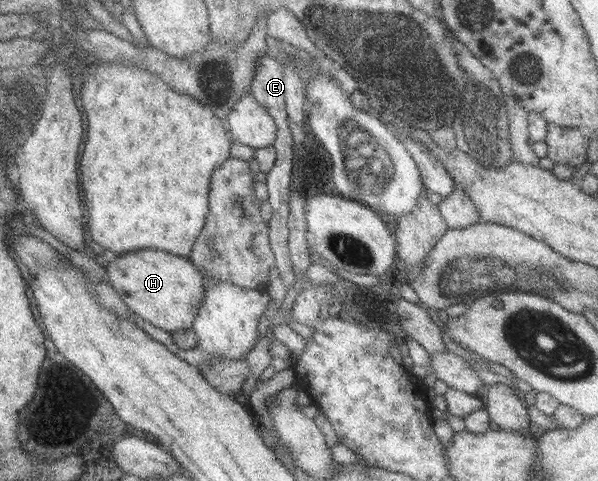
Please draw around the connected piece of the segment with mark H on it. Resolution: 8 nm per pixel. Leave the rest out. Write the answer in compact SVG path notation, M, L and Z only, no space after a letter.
M163 249L131 251L117 255L117 259L109 256L111 263L106 264L107 275L133 311L172 334L194 327L203 299L207 297L207 284L202 271L190 258Z

